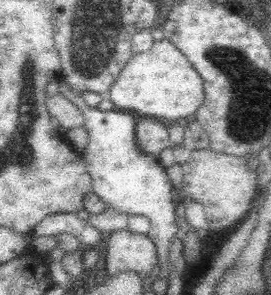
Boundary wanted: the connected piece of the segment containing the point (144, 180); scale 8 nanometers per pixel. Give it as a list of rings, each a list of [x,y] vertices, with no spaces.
[[[60,80],[58,92],[79,108],[85,118],[83,126],[89,138],[84,151],[79,156],[85,162],[85,170],[91,175],[93,193],[103,199],[109,208],[128,215],[141,215],[151,221],[148,237],[156,246],[160,270],[158,276],[168,278],[169,246],[177,230],[175,207],[171,195],[172,184],[166,173],[166,167],[159,162],[159,159],[153,158],[150,154],[142,154],[136,147],[134,128],[138,116],[115,109],[103,112],[88,107],[82,95],[76,94],[65,80]]]

